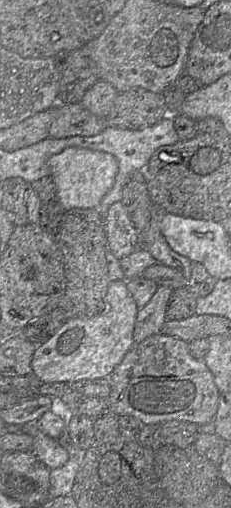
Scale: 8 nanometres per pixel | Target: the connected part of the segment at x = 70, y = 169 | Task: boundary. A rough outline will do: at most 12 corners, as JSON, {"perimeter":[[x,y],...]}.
{"perimeter":[[80,147],[48,166],[65,210],[98,208],[114,185],[113,155]]}

